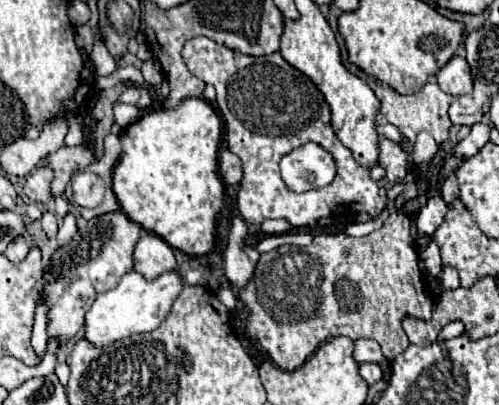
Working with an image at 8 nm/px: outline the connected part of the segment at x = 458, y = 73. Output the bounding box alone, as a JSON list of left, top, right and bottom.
[438,56,472,96]

